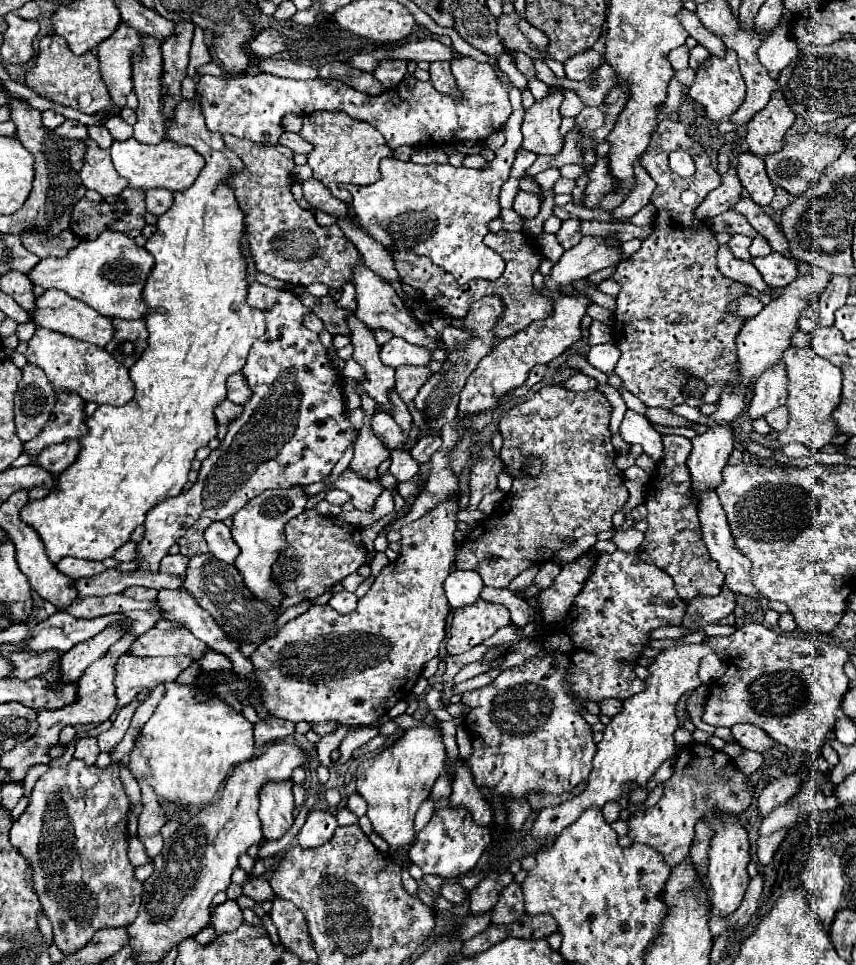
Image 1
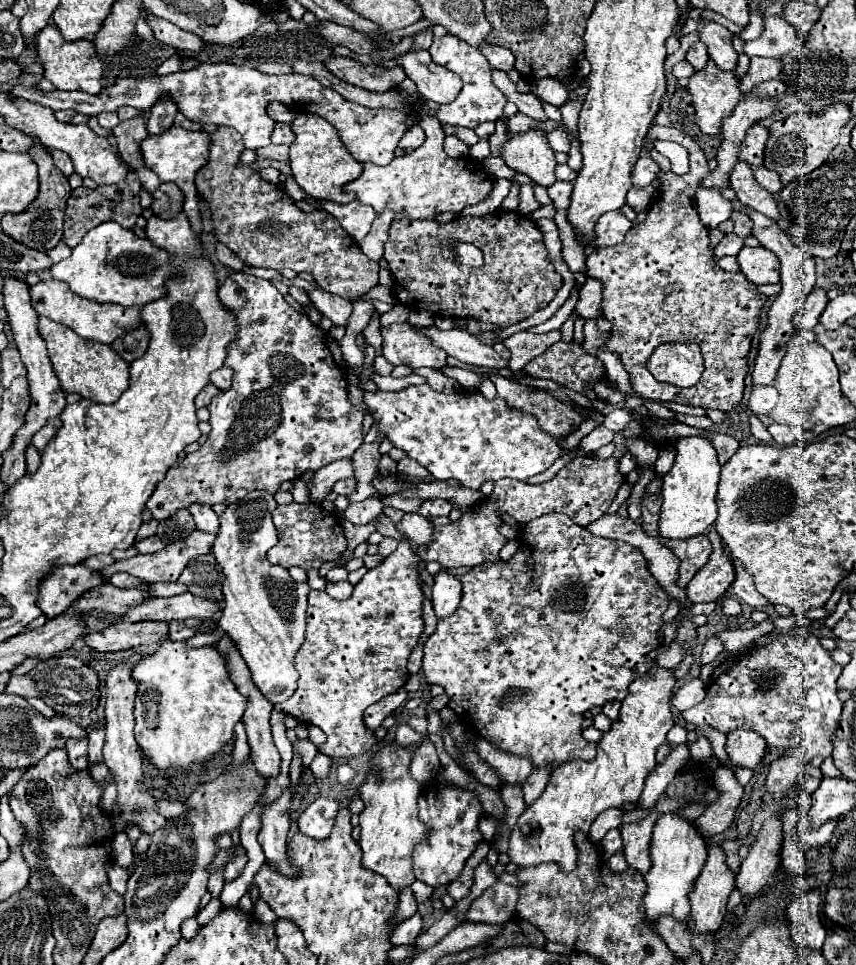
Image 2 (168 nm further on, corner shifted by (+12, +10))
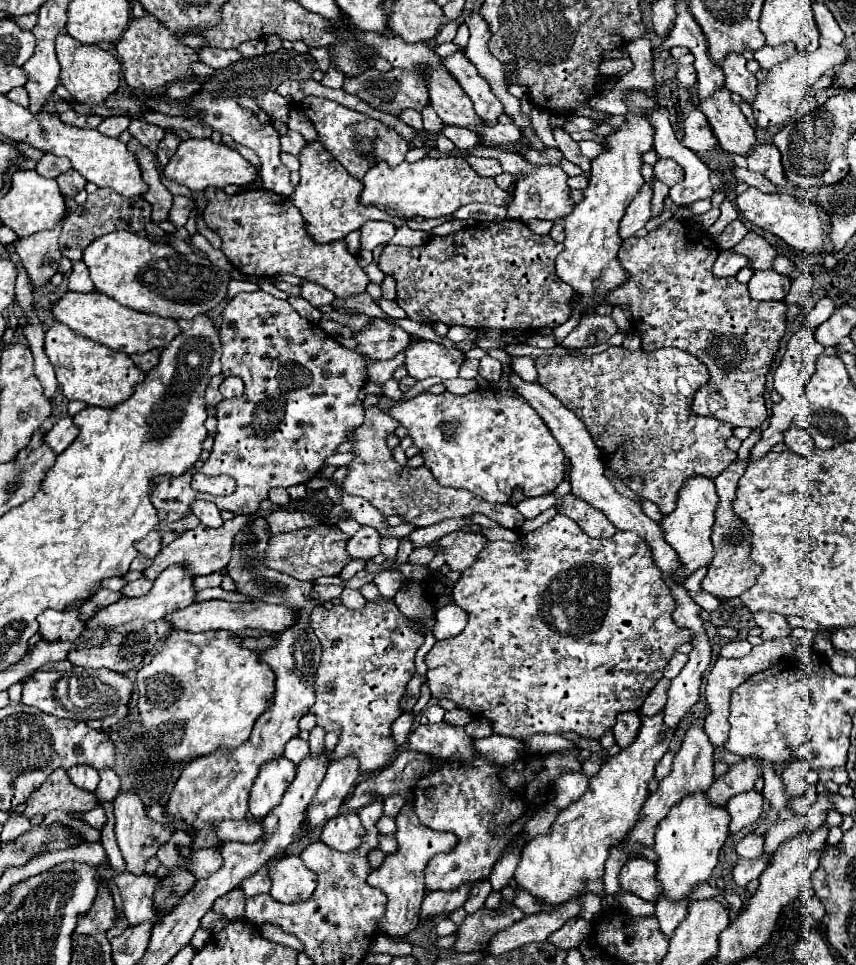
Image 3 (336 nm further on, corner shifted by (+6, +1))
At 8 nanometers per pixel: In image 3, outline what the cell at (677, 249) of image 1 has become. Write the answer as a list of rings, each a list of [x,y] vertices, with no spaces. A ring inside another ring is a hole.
[[[670,218],[656,230],[648,232],[644,238],[632,236],[624,240],[618,252],[618,260],[622,268],[628,272],[628,284],[624,284],[624,288],[616,288],[616,292],[608,296],[608,304],[626,304],[630,308],[632,328],[638,332],[642,340],[642,350],[674,346],[696,354],[708,366],[710,382],[696,392],[690,404],[692,412],[700,416],[712,416],[732,426],[758,428],[768,416],[762,398],[764,382],[770,370],[770,362],[778,350],[778,342],[786,332],[786,304],[774,300],[752,300],[746,284],[740,284],[736,278],[714,276],[712,264],[718,258],[716,242],[708,236],[706,230],[690,224],[694,222]]]

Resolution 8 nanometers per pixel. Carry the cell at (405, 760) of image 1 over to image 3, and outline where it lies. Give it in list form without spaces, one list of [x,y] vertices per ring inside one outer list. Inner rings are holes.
[[[410,798],[406,800],[404,808],[398,812],[398,816],[394,820],[396,820],[394,838],[398,842],[398,850],[392,854],[386,854],[382,866],[376,868],[374,872],[370,872],[368,884],[374,888],[380,888],[388,896],[386,914],[380,920],[380,928],[384,930],[384,934],[404,936],[418,926],[418,912],[420,912],[420,904],[426,894],[424,868],[426,868],[428,860],[432,856],[436,856],[438,852],[452,850],[456,846],[456,836],[450,832],[436,832],[436,830],[424,828],[424,824],[420,824],[420,820],[412,808]]]

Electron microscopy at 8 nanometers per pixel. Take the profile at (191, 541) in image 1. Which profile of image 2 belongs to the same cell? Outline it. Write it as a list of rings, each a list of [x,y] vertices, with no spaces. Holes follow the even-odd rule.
[[[180,509],[178,513],[174,513],[170,519],[164,519],[160,525],[158,525],[158,531],[156,535],[164,541],[164,543],[174,543],[178,539],[184,539],[186,535],[190,535],[190,531],[194,531],[196,525],[194,525],[194,519],[190,515],[188,509]]]

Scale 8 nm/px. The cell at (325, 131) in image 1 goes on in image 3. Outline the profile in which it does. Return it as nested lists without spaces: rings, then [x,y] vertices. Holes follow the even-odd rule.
[[[320,140],[308,142],[302,150],[300,150],[300,184],[296,186],[296,190],[292,192],[292,202],[294,206],[300,210],[300,214],[304,216],[306,222],[306,230],[308,234],[318,242],[318,244],[326,244],[326,242],[334,242],[340,238],[346,238],[348,232],[358,230],[364,222],[371,221],[387,221],[399,228],[406,225],[413,230],[430,231],[434,227],[449,222],[453,219],[459,220],[504,220],[506,218],[506,208],[504,206],[492,206],[492,204],[468,204],[464,208],[460,208],[454,216],[445,216],[439,219],[427,219],[423,222],[417,222],[414,219],[403,220],[392,217],[386,212],[376,210],[372,205],[364,205],[358,202],[364,184],[350,176],[340,164],[338,160],[324,148],[324,144],[320,144]]]

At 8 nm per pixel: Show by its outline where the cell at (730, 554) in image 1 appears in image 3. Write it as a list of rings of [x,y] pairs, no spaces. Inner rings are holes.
[[[756,612],[754,614],[754,622],[756,626],[762,628],[762,638],[764,640],[774,640],[774,638],[782,638],[790,634],[790,626],[786,622],[784,616],[774,614],[774,612]]]

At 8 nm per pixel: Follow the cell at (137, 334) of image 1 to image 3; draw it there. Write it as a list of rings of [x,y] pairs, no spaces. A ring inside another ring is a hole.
[[[156,348],[156,350],[148,350],[144,354],[132,354],[130,358],[134,360],[134,364],[142,370],[142,372],[148,372],[152,370],[156,364],[158,364],[158,358],[162,354],[162,348]]]

